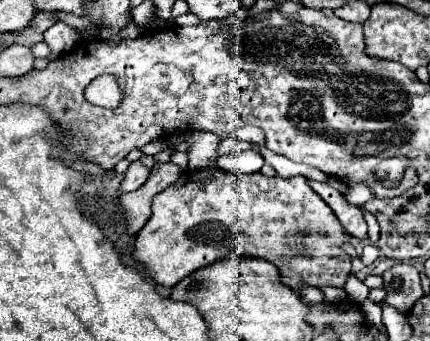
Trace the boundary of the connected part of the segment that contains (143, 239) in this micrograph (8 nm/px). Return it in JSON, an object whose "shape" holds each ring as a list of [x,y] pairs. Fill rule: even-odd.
{"shape":[[[185,169],[171,187],[153,197],[151,209],[153,215],[145,223],[145,227],[137,233],[131,255],[147,269],[149,277],[155,283],[165,287],[173,287],[195,269],[219,261],[221,257],[225,257],[227,251],[231,253],[233,249],[243,249],[247,255],[271,261],[279,269],[281,281],[295,291],[307,283],[315,287],[323,285],[343,287],[351,271],[351,257],[339,249],[341,243],[349,241],[349,235],[341,227],[331,207],[311,189],[305,177],[283,179],[279,175],[265,177],[261,173],[235,175],[221,169],[199,169],[199,171]],[[235,227],[245,227],[245,229],[239,233]]]}

